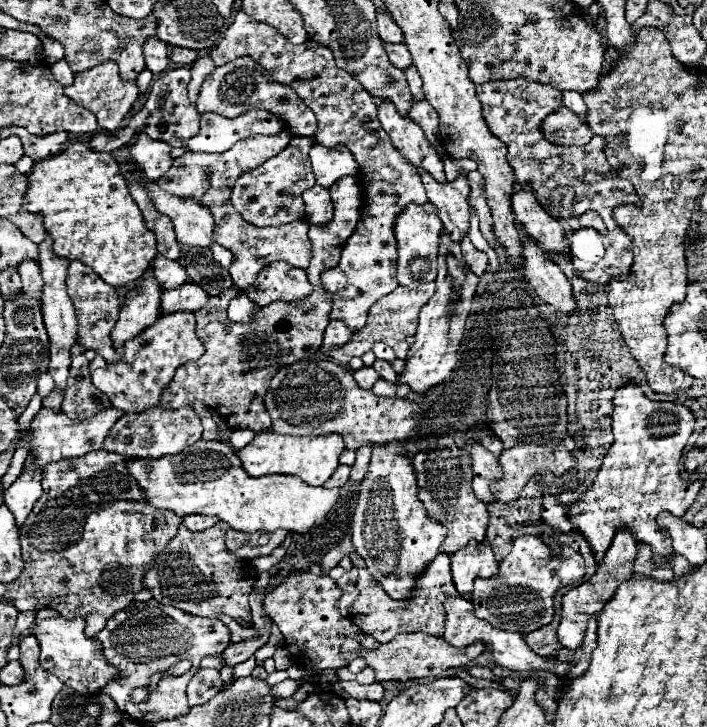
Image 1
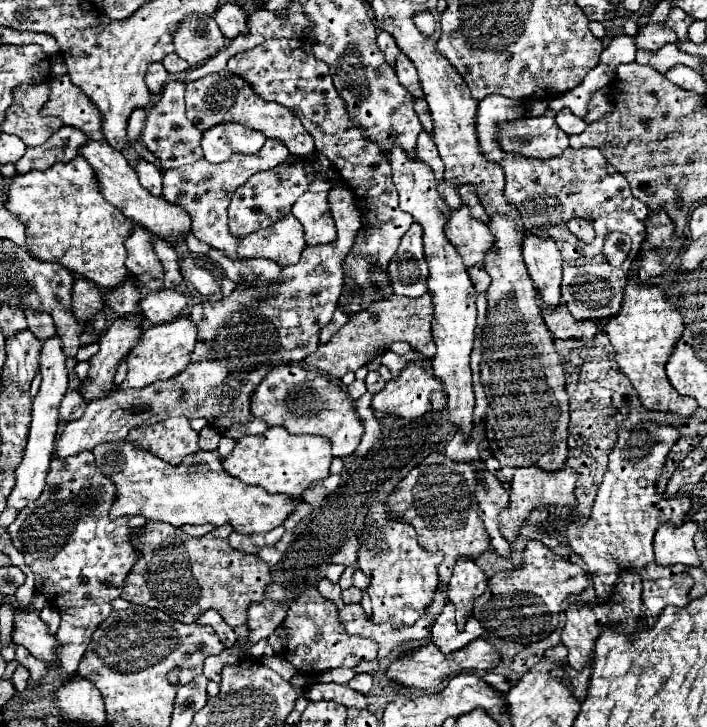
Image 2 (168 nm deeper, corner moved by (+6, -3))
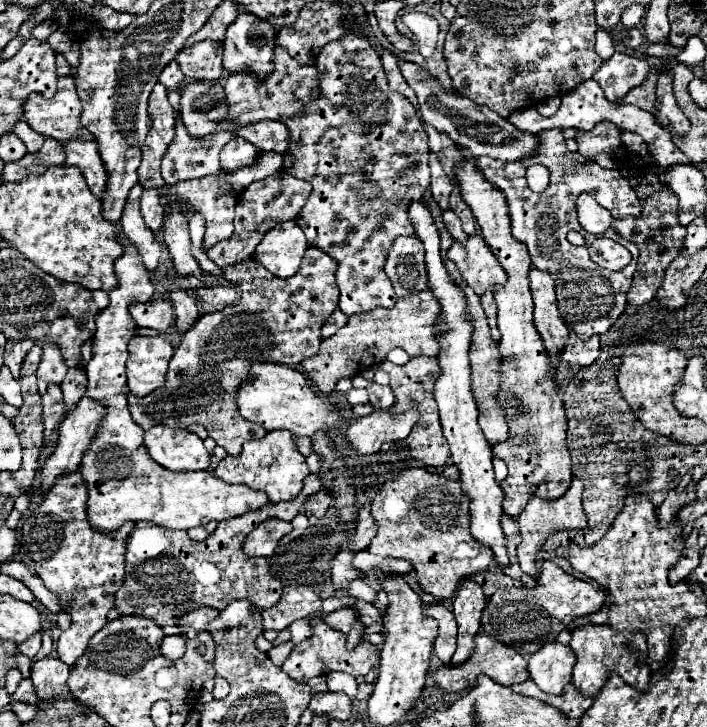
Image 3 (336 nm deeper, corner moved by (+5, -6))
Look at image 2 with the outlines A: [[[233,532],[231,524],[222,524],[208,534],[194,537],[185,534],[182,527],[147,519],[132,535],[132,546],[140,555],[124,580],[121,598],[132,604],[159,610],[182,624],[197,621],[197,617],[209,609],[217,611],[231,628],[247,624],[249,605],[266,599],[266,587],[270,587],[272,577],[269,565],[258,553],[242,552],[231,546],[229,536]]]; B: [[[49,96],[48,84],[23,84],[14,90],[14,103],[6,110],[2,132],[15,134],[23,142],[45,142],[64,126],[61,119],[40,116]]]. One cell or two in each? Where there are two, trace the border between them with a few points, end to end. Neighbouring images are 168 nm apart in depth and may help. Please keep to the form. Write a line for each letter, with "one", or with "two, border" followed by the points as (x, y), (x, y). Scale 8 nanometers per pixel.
A: one
B: one

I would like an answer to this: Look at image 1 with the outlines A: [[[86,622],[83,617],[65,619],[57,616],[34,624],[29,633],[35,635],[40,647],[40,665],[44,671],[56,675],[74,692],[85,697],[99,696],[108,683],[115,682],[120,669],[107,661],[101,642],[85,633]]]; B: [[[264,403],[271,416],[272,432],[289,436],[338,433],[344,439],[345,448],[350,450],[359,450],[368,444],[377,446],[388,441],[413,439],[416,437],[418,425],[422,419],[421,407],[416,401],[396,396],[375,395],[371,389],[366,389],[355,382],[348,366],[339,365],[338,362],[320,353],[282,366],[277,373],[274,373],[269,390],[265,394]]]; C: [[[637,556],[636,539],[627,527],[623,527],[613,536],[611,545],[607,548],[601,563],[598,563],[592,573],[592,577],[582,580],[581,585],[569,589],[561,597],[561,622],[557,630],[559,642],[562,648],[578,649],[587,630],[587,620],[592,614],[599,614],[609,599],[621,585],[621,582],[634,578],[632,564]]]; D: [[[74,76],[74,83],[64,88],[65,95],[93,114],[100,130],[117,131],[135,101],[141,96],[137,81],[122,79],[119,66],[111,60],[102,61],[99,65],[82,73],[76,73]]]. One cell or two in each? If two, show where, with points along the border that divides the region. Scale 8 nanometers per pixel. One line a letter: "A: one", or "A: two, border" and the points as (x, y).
A: one
B: one
C: one
D: one

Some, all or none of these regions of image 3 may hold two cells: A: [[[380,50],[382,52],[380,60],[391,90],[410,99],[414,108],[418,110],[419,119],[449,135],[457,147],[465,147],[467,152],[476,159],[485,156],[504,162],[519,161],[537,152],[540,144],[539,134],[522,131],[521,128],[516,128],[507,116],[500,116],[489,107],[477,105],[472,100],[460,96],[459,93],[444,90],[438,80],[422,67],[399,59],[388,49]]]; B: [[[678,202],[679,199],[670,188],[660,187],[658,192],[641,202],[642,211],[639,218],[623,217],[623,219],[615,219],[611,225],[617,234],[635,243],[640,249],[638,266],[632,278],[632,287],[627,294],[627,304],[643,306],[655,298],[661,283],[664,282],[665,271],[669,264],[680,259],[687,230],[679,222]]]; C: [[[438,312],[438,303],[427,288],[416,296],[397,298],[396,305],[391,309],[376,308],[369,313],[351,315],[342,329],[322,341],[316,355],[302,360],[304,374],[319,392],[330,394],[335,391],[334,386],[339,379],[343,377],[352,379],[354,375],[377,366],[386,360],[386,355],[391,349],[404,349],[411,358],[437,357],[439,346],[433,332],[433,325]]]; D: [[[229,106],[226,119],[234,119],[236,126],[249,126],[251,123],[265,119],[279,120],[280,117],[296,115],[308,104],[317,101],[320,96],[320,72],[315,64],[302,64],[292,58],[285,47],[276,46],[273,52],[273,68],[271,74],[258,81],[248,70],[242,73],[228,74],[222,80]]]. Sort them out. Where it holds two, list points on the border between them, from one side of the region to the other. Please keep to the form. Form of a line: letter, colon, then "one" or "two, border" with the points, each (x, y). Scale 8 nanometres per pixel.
A: two, border (399, 59), (397, 66), (405, 82), (415, 94), (418, 110)
B: one
C: one
D: one

